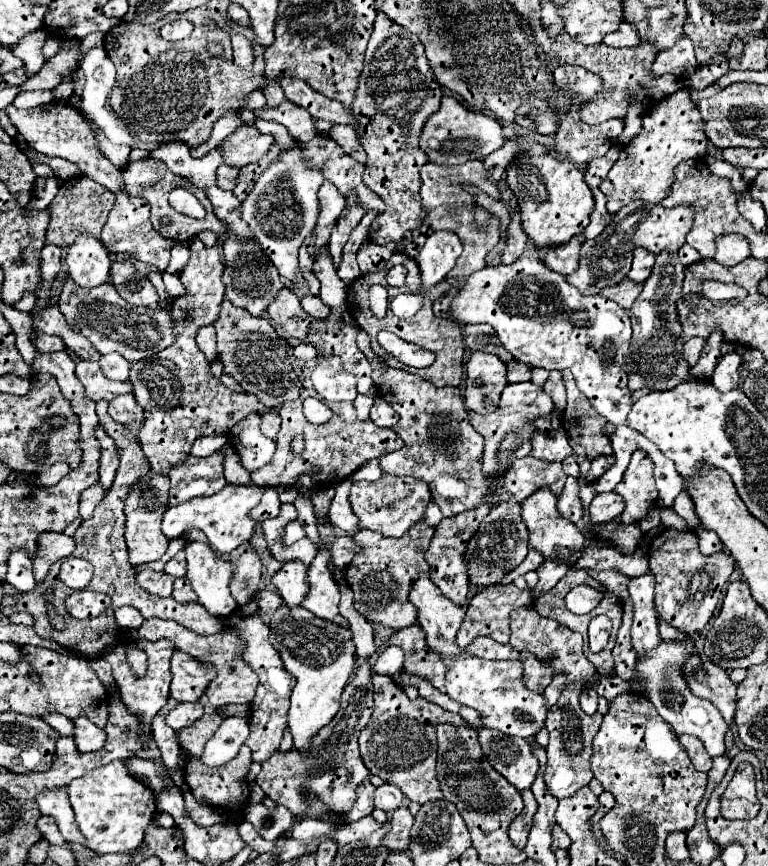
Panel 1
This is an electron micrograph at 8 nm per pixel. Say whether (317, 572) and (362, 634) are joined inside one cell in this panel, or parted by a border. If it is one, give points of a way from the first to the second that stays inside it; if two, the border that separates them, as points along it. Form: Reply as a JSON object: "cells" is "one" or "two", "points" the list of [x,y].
{"cells":"two","points":[[337,583],[340,592],[339,612],[340,615],[342,615],[342,617],[347,621],[347,627]]}

